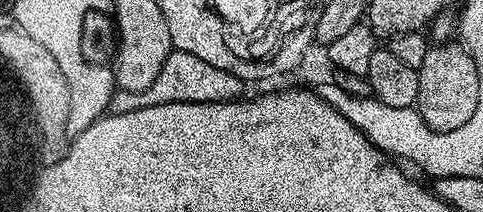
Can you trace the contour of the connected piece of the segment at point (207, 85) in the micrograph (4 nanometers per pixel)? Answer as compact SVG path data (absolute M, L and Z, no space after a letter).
M173 49L161 67L160 73L147 90L130 92L119 89L111 97L113 113L130 113L148 106L168 105L171 102L222 102L239 99L245 92L246 82L231 71L217 69L194 54Z

